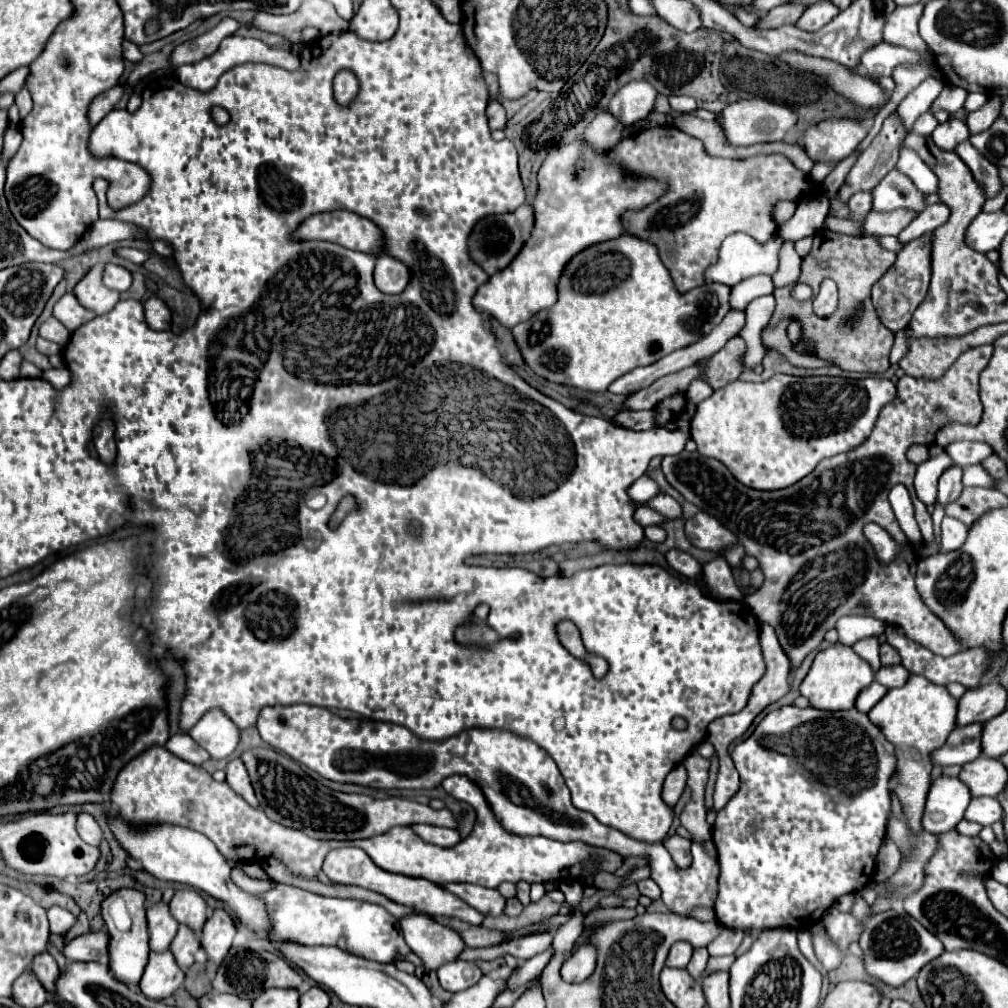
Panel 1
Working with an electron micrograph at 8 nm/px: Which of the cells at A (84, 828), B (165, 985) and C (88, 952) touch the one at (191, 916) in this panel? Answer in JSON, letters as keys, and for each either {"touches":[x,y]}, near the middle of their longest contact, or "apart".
{"A":"apart","B":"apart","C":"apart"}

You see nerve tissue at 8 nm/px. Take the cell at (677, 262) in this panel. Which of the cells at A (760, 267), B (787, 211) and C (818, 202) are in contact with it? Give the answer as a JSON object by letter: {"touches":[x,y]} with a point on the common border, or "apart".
{"A":{"touches":[726,238]},"B":{"touches":[775,205]},"C":{"touches":[809,194]}}

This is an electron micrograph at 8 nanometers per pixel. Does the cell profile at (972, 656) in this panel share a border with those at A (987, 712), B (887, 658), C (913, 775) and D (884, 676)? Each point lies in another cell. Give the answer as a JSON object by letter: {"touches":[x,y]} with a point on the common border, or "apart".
{"A":{"touches":[976,686]},"B":{"touches":[895,650]},"C":{"touches":[927,679]},"D":{"touches":[905,668]}}

